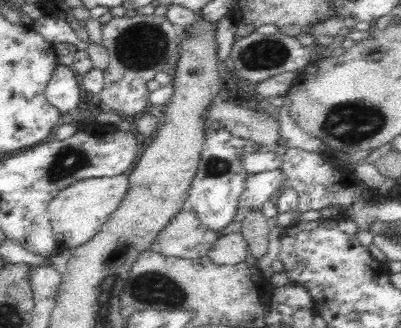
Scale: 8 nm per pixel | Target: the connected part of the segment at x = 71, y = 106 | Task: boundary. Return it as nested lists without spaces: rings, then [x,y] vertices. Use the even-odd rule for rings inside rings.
[[[59,64],[46,85],[44,96],[61,114],[72,113],[81,103],[81,87],[70,66]]]

